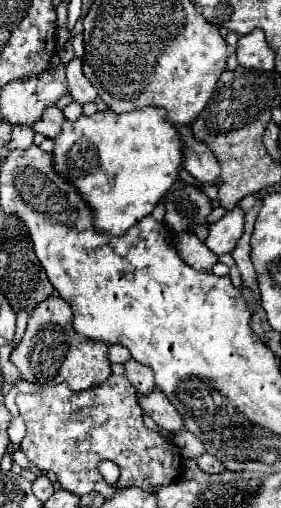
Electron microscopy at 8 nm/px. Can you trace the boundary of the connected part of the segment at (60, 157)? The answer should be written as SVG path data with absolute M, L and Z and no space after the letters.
M142 108L130 114L116 114L112 110L96 112L94 116L80 116L76 122L66 122L62 134L54 140L54 164L64 178L70 178L86 202L94 208L94 226L98 230L122 236L124 230L152 212L152 206L164 192L180 178L184 142L178 128L166 118L162 108Z

